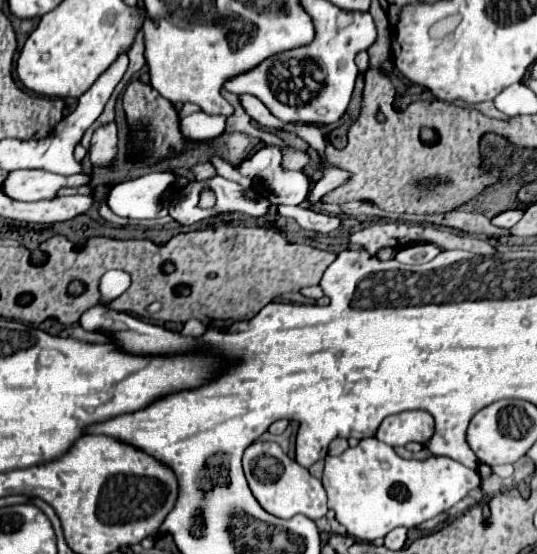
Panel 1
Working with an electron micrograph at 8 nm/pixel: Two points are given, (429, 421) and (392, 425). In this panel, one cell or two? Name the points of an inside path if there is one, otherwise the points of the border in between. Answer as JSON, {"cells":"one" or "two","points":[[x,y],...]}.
{"cells":"one","points":[[418,418],[400,432]]}

